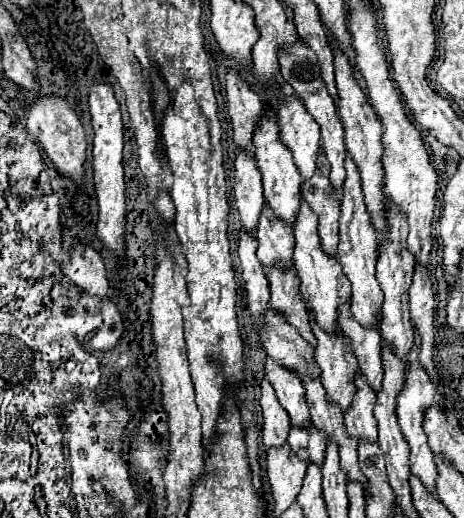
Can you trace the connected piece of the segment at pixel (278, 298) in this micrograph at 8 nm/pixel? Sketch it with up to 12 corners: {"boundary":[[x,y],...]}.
{"boundary":[[294,269],[268,271],[270,307],[314,347]]}

